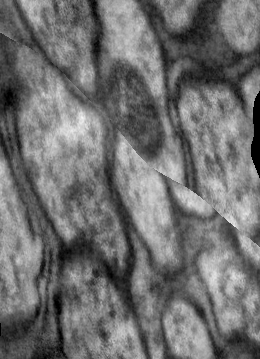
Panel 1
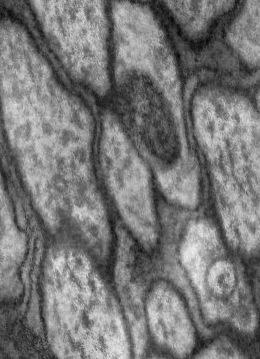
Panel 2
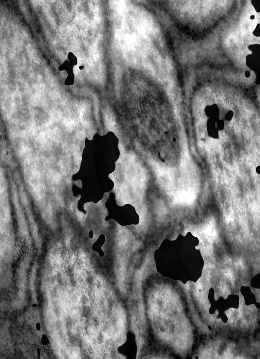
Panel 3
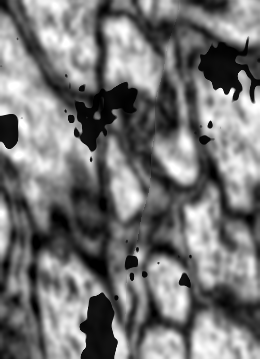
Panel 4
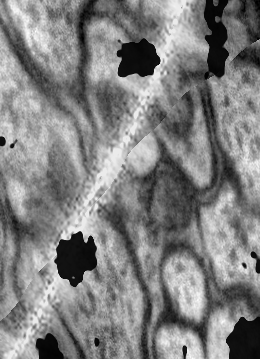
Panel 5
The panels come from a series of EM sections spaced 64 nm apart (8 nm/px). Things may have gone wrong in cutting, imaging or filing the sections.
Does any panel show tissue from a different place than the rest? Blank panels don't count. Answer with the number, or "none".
none

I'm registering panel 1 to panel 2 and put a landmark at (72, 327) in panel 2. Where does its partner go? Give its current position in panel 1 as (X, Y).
(89, 339)

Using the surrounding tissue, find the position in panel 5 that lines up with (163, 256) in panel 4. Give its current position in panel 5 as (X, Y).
(179, 255)

